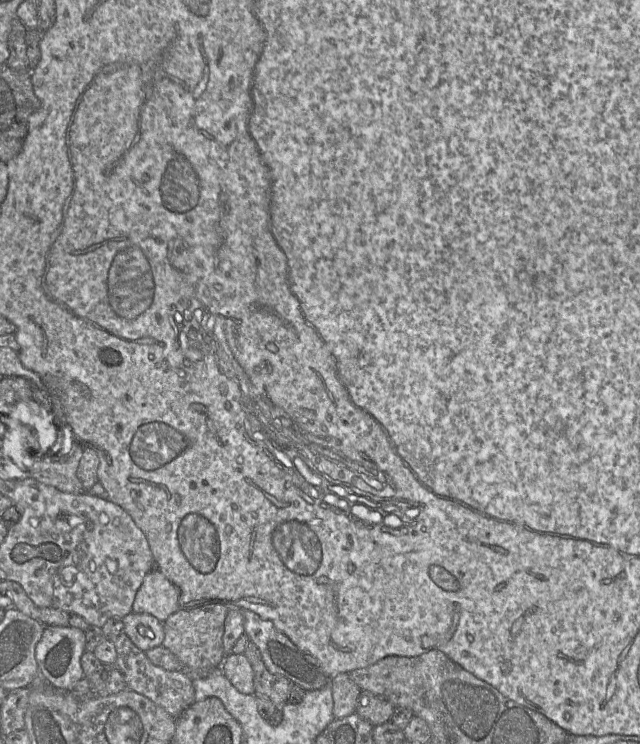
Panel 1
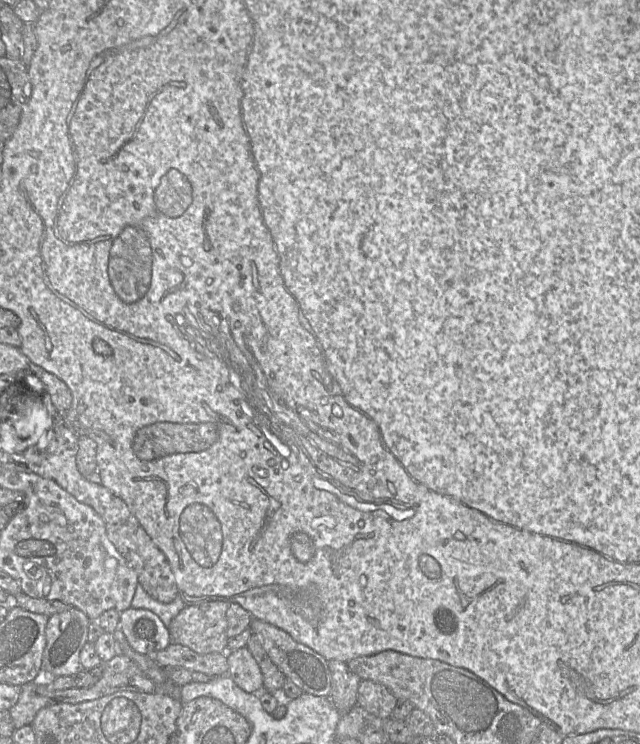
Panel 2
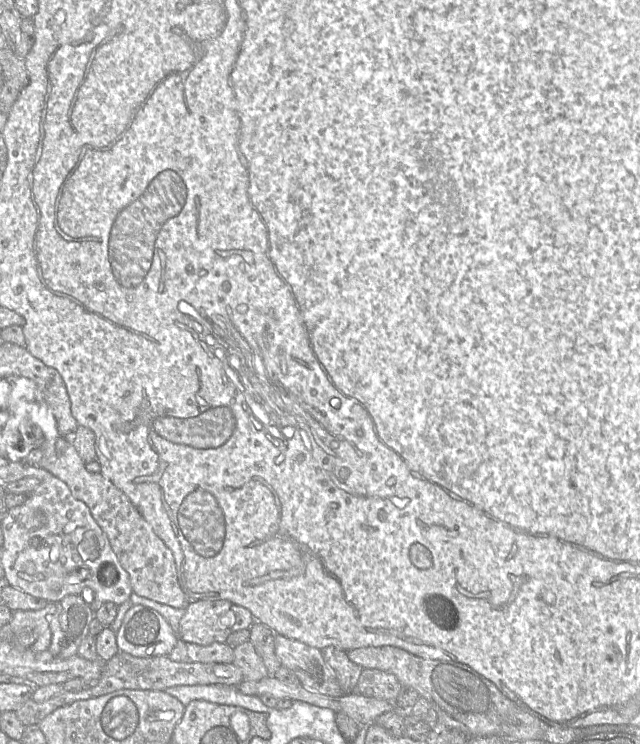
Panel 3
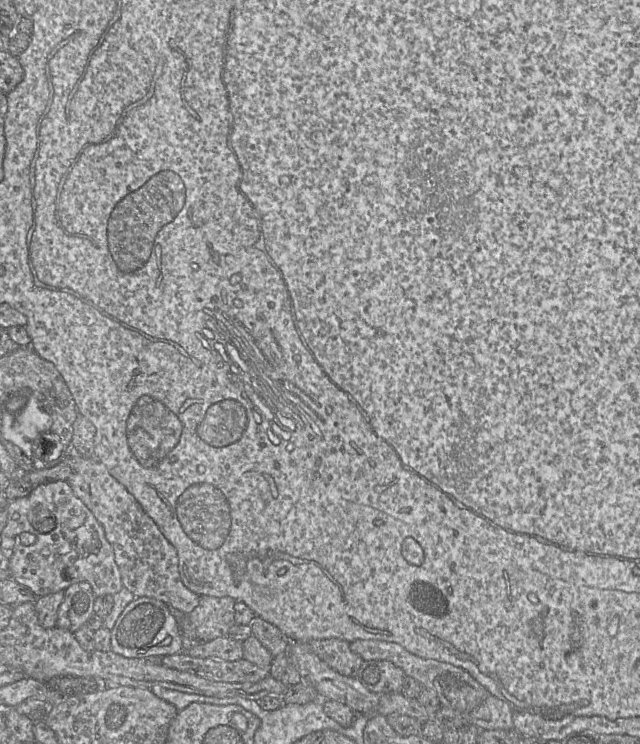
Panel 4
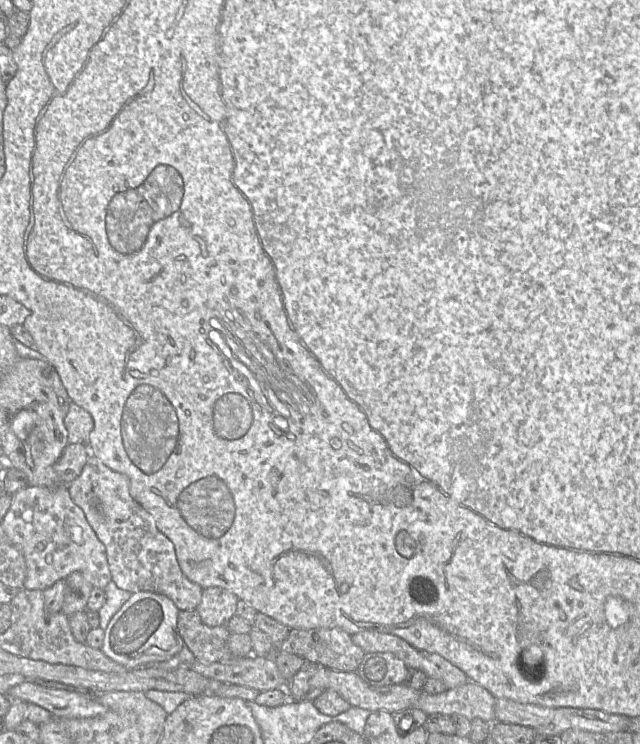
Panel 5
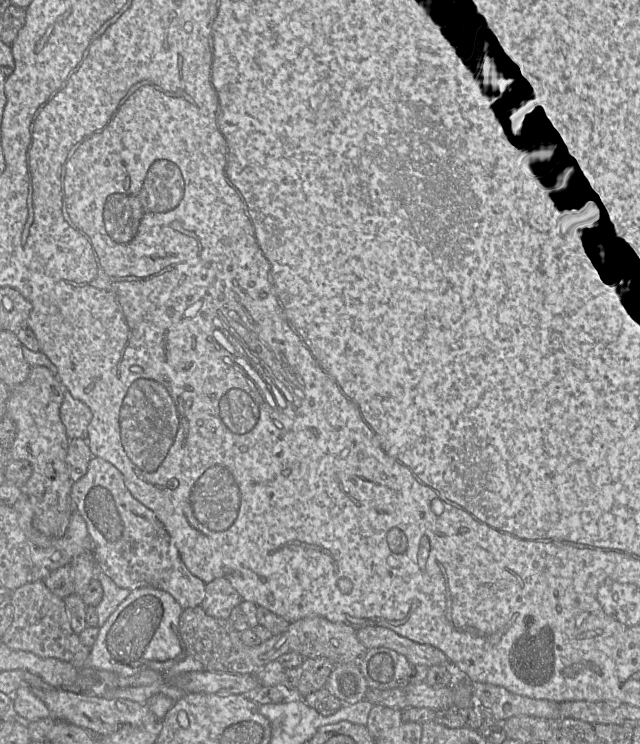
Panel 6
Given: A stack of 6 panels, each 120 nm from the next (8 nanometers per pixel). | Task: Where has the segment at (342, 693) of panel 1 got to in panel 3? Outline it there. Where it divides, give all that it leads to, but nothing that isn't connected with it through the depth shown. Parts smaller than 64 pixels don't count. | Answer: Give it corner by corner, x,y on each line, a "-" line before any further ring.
327,646
321,651
325,661
335,673
344,694
356,692
357,682
363,668
352,662
345,650

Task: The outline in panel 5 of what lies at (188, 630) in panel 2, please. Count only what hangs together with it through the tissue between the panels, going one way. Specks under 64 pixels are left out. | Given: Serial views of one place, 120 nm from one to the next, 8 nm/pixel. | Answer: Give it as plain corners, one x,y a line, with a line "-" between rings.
204,588
196,610
206,625
227,626
229,620
236,614
238,600
234,593
225,588

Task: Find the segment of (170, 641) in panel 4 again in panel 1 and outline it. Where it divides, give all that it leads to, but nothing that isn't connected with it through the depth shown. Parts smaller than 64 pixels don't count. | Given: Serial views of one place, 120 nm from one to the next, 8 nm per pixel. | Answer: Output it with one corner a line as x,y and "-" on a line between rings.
131,612
123,620
123,632
142,651
161,646
165,638
164,625
149,613

